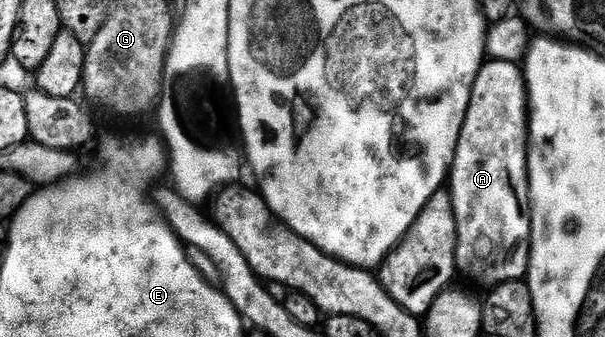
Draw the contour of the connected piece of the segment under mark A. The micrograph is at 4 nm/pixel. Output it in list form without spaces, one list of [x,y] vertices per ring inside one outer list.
[[[489,61],[475,77],[463,129],[455,149],[453,165],[447,180],[447,194],[453,201],[453,217],[457,226],[456,270],[465,279],[484,289],[516,283],[526,278],[529,269],[529,220],[523,203],[517,200],[513,174],[527,158],[527,92],[522,68],[516,63]]]

